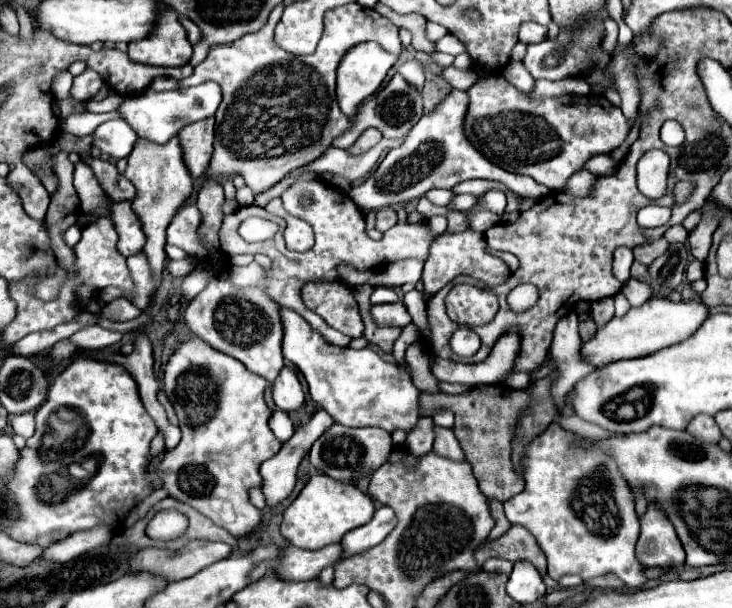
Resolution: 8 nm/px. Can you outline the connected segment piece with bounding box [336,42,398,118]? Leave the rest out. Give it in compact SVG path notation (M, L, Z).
M370 42L354 46L342 58L342 64L338 66L338 88L336 88L336 94L338 94L340 110L348 118L354 118L358 114L358 106L380 88L380 84L384 82L388 70L396 64L396 60L398 60L396 56L390 56L390 54L382 52L382 48L378 48L378 44L370 44Z

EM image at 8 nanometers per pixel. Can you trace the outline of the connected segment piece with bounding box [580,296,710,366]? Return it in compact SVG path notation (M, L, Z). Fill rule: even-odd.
M654 296L640 308L632 308L622 318L612 318L604 328L600 328L588 342L582 344L582 358L594 366L606 366L624 358L640 358L668 348L672 344L684 342L690 338L710 316L710 308L702 300L680 300L672 302L660 296Z

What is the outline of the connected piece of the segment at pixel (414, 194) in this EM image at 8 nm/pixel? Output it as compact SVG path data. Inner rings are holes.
M452 90L432 112L424 112L422 120L410 130L410 134L404 138L402 146L392 148L382 164L376 168L376 172L362 182L360 186L354 186L350 190L350 198L366 210L378 210L390 204L398 202L410 202L416 198L422 198L432 188L454 188L456 184L468 180L468 178L488 178L498 180L506 184L512 192L528 198L544 198L550 194L546 186L540 186L538 182L530 180L530 176L510 174L490 160L482 156L480 150L476 150L464 132L464 118L468 110L468 94L462 90Z

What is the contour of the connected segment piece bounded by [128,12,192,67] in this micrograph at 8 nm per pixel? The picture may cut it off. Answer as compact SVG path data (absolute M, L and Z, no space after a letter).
M170 12L170 16L162 20L162 28L158 28L150 40L128 44L128 56L134 62L152 66L176 67L186 64L192 58L192 44L186 38L184 26L178 22L178 14Z

